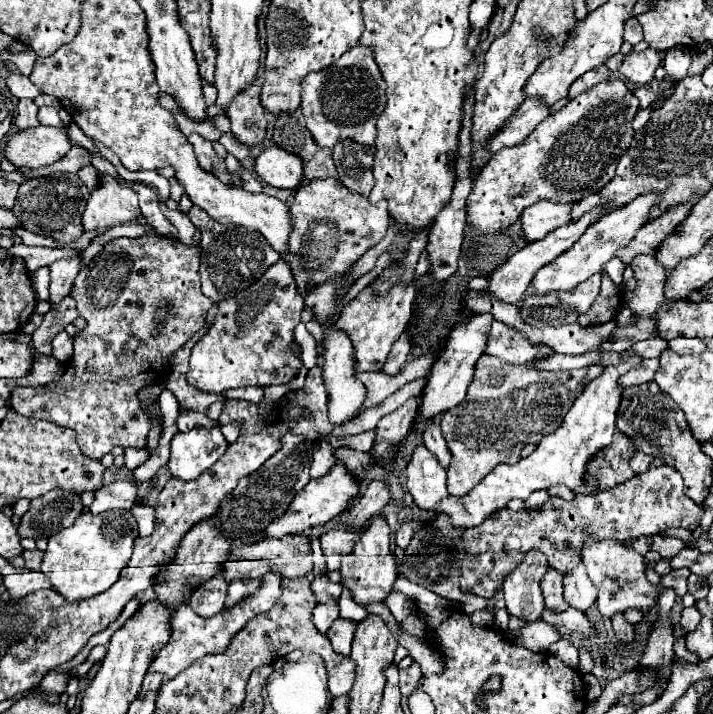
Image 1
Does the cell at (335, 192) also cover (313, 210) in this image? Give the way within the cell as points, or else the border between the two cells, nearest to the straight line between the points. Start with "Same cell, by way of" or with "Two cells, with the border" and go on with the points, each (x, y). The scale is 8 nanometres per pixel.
Same cell, by way of (322, 198)

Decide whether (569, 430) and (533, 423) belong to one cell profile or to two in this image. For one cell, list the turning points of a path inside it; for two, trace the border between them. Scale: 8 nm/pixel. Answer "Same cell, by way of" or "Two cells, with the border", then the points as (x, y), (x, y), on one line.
Two cells, with the border (537, 445), (541, 442), (542, 437), (555, 432), (561, 426), (568, 409), (571, 408), (578, 395), (583, 393), (585, 386), (590, 381), (593, 381)

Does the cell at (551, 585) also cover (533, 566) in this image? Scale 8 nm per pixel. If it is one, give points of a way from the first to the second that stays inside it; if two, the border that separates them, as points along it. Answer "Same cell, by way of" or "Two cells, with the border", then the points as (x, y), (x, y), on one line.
Two cells, with the border (544, 609), (545, 603), (544, 596), (542, 595), (541, 590), (541, 582), (543, 581), (545, 574), (550, 569)

